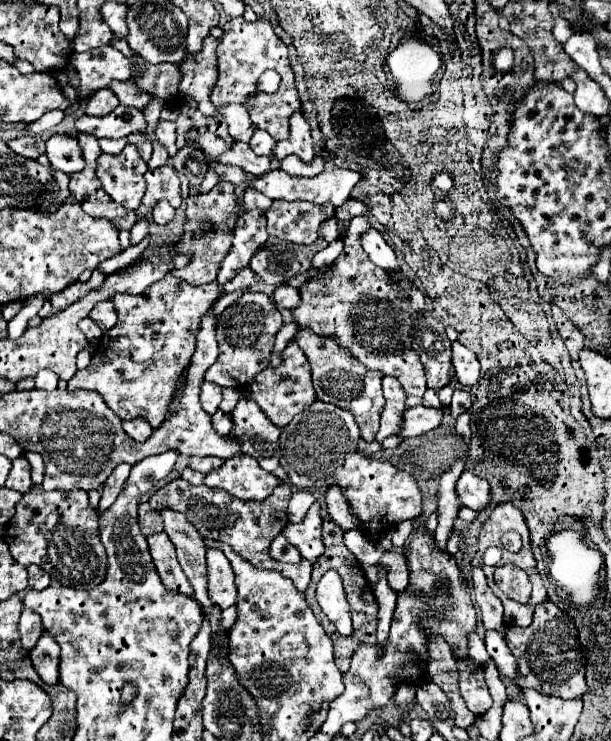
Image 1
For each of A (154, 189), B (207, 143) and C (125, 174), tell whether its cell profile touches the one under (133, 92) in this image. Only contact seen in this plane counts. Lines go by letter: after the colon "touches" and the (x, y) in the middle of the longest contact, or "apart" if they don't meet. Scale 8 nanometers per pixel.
A: apart
B: apart
C: apart

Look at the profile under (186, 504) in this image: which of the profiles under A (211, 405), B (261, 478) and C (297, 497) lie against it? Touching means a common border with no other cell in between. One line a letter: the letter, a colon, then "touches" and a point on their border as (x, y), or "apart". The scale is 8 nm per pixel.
A: apart
B: touches (239, 497)
C: touches (287, 508)

